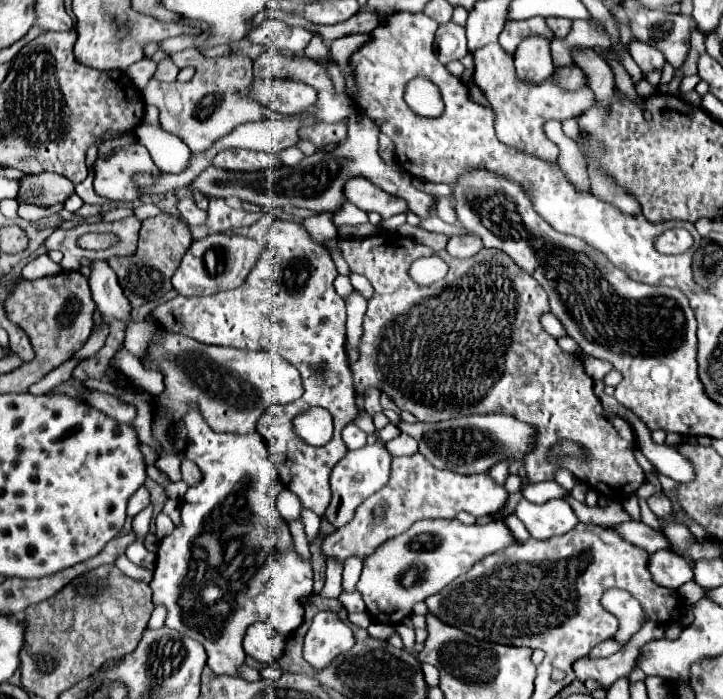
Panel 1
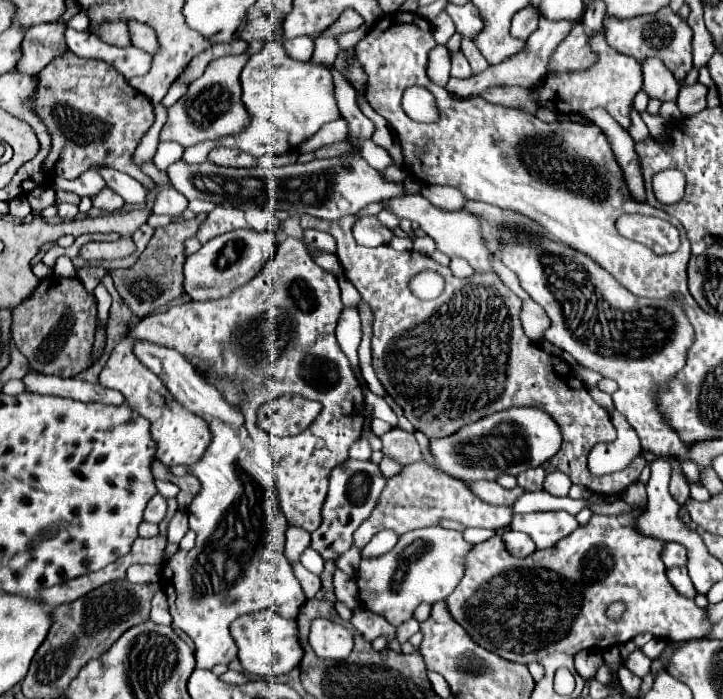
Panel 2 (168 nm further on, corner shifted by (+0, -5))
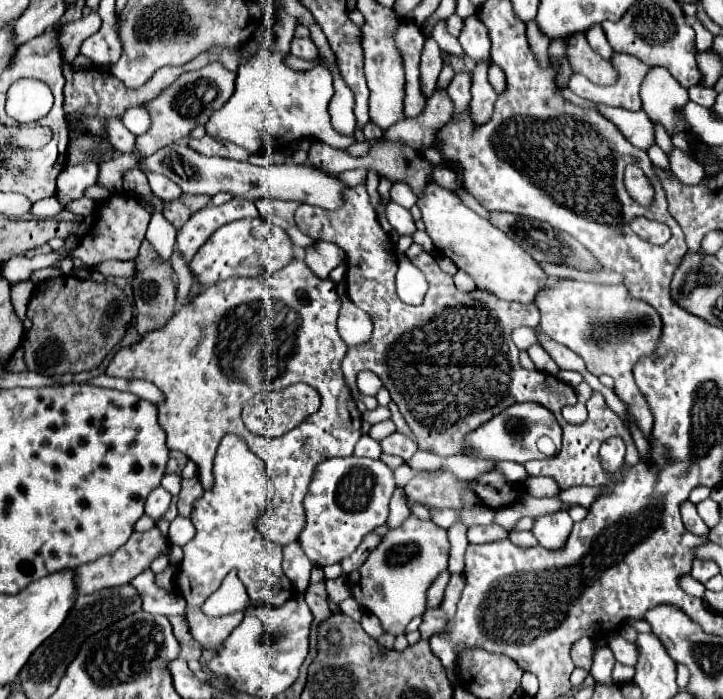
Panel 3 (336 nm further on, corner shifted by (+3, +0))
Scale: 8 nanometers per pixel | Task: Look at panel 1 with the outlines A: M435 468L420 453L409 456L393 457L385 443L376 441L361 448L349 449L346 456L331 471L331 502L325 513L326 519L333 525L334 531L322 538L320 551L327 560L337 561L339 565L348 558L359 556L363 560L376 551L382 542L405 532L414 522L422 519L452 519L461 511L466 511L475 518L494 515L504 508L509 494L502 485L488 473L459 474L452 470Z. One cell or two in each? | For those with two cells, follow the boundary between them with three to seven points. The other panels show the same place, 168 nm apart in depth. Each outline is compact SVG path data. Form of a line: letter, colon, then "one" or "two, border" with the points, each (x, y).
A: two, border (393, 457), (390, 462), (389, 478), (385, 484), (366, 497), (344, 525), (334, 529)

